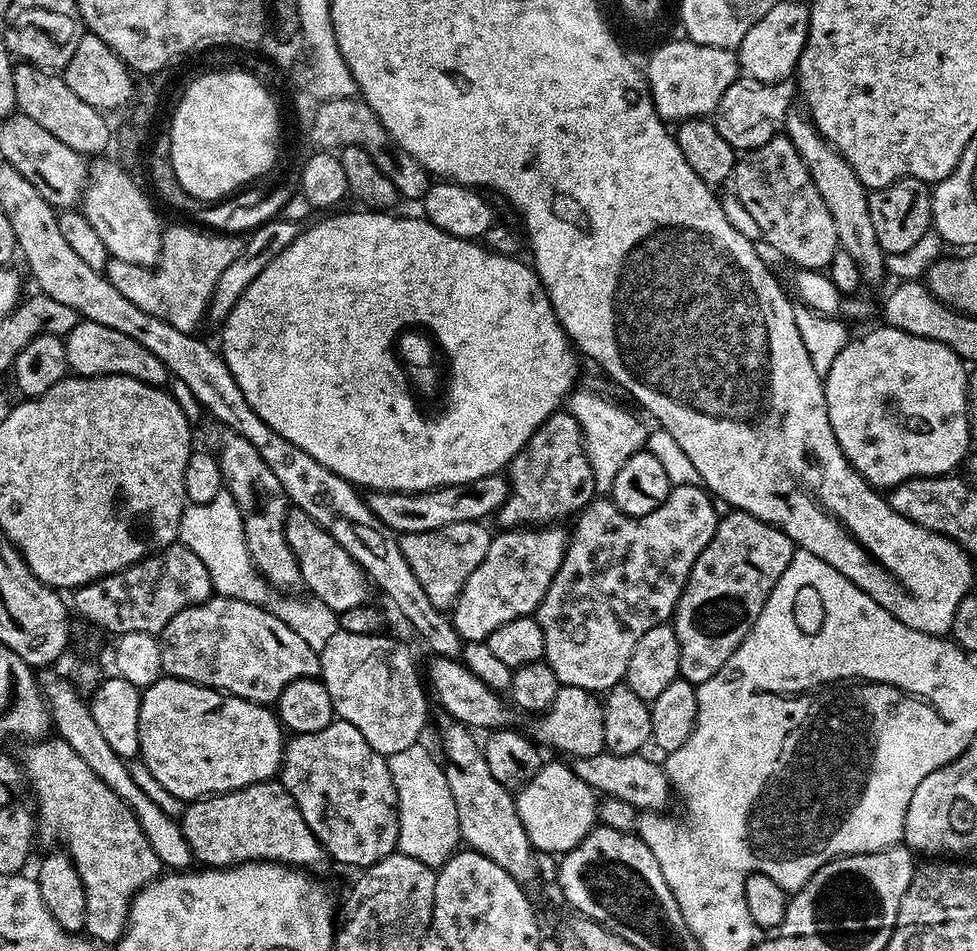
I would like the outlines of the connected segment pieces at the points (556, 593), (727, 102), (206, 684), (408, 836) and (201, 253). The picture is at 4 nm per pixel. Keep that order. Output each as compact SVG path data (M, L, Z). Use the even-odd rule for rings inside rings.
M694 485L673 487L672 492L666 498L666 502L662 502L662 506L658 506L658 510L654 510L645 516L627 516L622 514L622 510L618 510L618 506L613 504L611 499L600 499L593 499L592 503L575 517L574 523L576 525L570 528L568 548L564 551L562 566L558 566L558 574L554 574L554 582L550 582L542 602L536 607L534 619L538 622L538 626L542 626L544 660L554 670L560 685L578 686L587 692L604 694L607 693L608 689L623 681L626 666L630 666L630 654L634 654L634 646L638 646L638 638L642 638L642 634L646 634L646 630L673 619L676 603L686 586L686 578L690 574L698 554L702 554L702 550L706 550L710 538L714 538L718 517L715 514L713 497L703 487Z
M737 75L736 80L726 86L726 94L722 94L714 113L718 134L722 134L722 138L726 138L726 142L730 142L730 146L740 154L770 142L770 138L781 131L784 118L792 106L792 96L794 100L791 83L767 84L758 82L758 78L753 76Z
M213 594L209 600L174 614L174 618L170 618L170 622L166 622L166 626L158 633L158 639L162 650L164 676L188 680L204 688L214 688L218 692L228 693L229 696L252 700L255 704L275 705L282 690L286 690L290 682L307 676L316 678L320 674L320 653L306 646L306 641L298 638L298 634L294 634L294 630L290 630L290 626L286 626L282 618L278 618L267 608L229 596Z
M420 742L387 757L400 815L396 847L402 854L418 858L418 862L426 862L426 866L434 869L439 869L441 864L447 862L461 843L458 806L454 806L454 794L450 794L446 774L441 761L437 760L432 757L431 750L423 748Z
M172 224L163 229L160 256L153 267L112 262L106 275L114 290L122 293L129 302L134 302L134 306L146 310L146 314L154 314L154 318L162 318L183 332L195 333L196 327L205 323L208 303L212 300L214 286L218 286L218 278L222 278L222 270L238 258L244 240L224 236L228 234L220 230L205 230L188 224Z

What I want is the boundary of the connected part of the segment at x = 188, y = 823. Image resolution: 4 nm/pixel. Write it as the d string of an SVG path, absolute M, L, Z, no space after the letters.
M275 779L263 780L261 784L251 784L233 792L219 792L216 796L202 796L183 809L178 823L193 857L210 868L231 868L233 864L249 860L271 860L293 868L316 870L312 868L320 868L326 861L324 848L318 838L314 838L310 826L306 826L302 810L298 810L294 798L290 798L290 794Z

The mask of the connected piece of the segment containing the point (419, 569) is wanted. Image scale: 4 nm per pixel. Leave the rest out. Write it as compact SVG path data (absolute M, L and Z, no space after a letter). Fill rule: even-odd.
M454 522L454 526L442 526L438 530L426 530L418 534L399 533L401 552L410 569L418 578L419 585L426 590L426 595L439 610L451 609L458 594L462 594L462 586L466 586L466 578L482 566L482 558L486 558L486 550L490 550L493 533L488 532L487 523Z

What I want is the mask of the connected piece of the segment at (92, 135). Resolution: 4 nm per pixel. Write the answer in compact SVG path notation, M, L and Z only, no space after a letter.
M23 62L17 63L12 69L12 77L14 78L14 98L19 115L26 118L34 118L34 122L38 122L38 126L42 126L42 130L50 130L50 134L54 134L54 138L58 138L58 142L66 142L66 146L70 146L70 150L81 154L89 154L88 152L96 152L92 154L100 154L104 147L110 144L110 124L106 121L105 113L98 111L97 108L86 106L86 102L82 102L82 98L78 98L78 94L74 94L74 90L70 90L70 86L66 86L63 75L57 74L55 71L47 68L39 68L33 64Z

